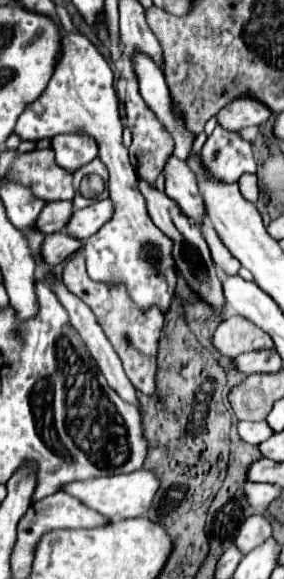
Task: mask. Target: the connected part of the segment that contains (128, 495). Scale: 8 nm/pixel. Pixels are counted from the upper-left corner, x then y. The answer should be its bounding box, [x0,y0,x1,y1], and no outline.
[65,470,159,520]

